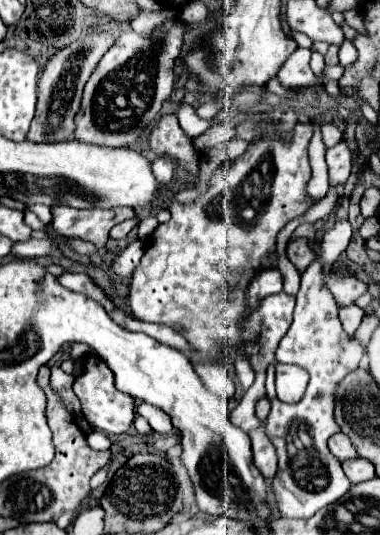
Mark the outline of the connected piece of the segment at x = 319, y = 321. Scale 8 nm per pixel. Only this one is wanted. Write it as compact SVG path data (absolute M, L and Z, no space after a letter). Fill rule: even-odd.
M349 221L335 223L321 241L321 253L307 271L301 273L301 289L297 293L297 305L293 313L293 323L275 351L275 363L267 367L267 397L271 401L271 413L267 417L267 435L277 449L279 471L273 479L273 491L277 497L277 507L287 519L309 519L321 507L327 507L341 499L351 483L345 477L341 463L327 449L327 439L339 431L333 419L333 393L337 383L351 371L359 367L363 349L349 337L337 317L337 305L333 295L323 285L321 269L325 263L335 263L335 259L347 249L353 231ZM293 363L309 371L309 385L303 399L295 405L285 405L275 395L275 365Z

